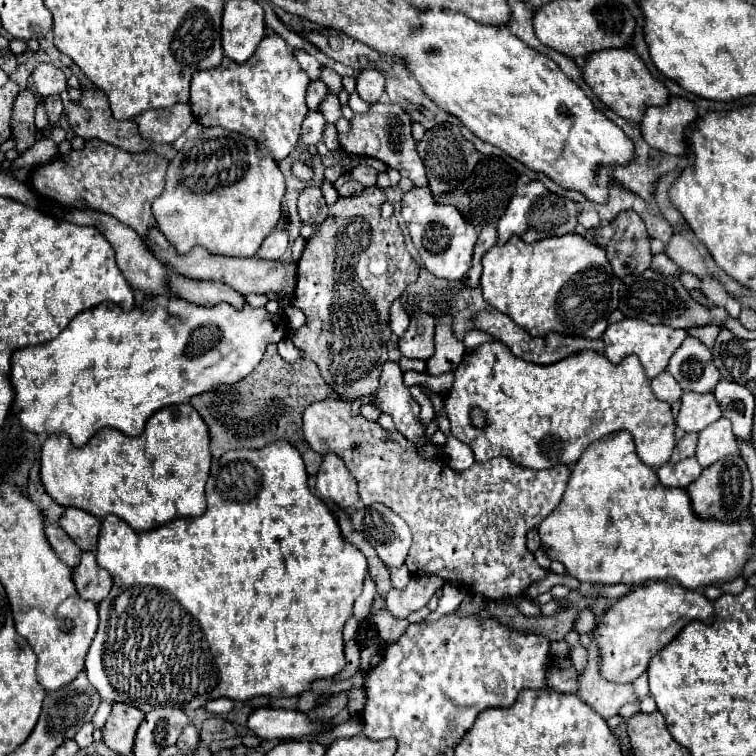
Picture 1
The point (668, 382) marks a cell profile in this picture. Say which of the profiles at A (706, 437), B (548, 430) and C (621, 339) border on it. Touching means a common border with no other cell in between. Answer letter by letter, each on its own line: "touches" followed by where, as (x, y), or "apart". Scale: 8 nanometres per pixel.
A: apart
B: touches (657, 396)
C: touches (658, 374)

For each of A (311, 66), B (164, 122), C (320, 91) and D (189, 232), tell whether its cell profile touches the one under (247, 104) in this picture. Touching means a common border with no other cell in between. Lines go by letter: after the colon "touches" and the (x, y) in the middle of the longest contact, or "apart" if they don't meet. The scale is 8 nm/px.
A: touches (300, 66)
B: touches (190, 111)
C: touches (306, 96)
D: touches (245, 136)

